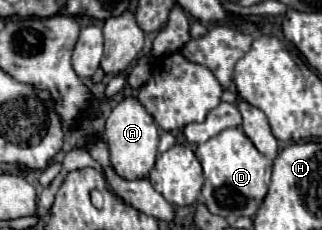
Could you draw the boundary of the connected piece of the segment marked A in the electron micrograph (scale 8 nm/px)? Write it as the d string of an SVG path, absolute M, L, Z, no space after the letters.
M127 97L117 103L111 115L105 121L105 141L109 145L109 163L115 173L127 181L131 179L145 179L155 165L157 143L159 143L159 129L155 121L135 97Z

